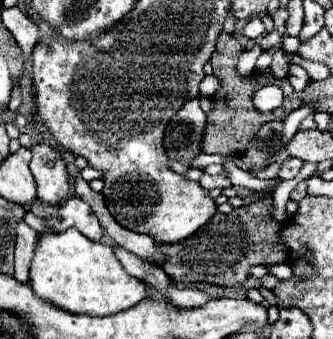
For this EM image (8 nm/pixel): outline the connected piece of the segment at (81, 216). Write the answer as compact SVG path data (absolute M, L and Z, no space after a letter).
M78 196L68 198L60 206L60 210L56 212L56 216L48 218L48 220L38 220L32 212L26 212L24 221L28 226L32 226L36 232L44 230L46 226L50 226L52 230L58 230L58 232L62 232L66 228L76 228L76 230L80 230L90 240L100 240L102 234L104 234L100 222L96 218L96 214Z

